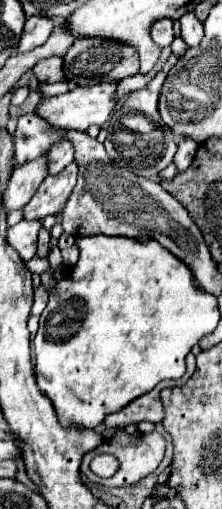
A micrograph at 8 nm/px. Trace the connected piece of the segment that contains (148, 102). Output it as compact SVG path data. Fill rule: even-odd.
M172 53L168 57L168 61L164 63L164 67L154 75L154 79L138 91L132 91L126 101L122 103L122 113L142 113L146 115L152 123L160 125L160 115L158 115L158 95L160 95L160 87L168 75L168 71L174 67L174 63L178 61L178 57Z

